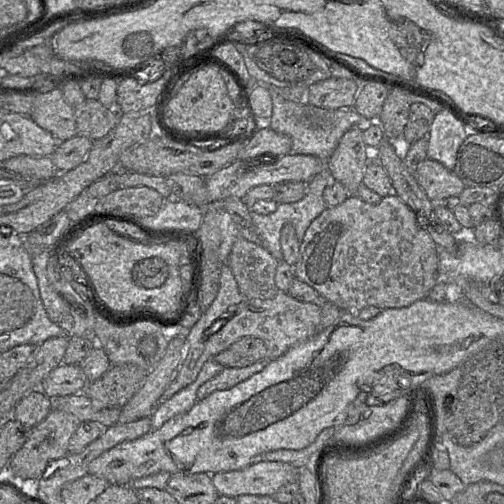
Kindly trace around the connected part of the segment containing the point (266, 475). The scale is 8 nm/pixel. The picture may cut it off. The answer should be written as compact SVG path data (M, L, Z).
M253 462L241 470L212 474L212 482L221 496L272 496L289 481L297 480L298 469L285 462Z

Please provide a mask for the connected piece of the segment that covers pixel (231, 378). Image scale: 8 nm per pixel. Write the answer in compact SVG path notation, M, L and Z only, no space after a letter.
M266 358L252 363L250 366L243 368L224 368L222 372L214 378L203 383L197 390L197 399L202 400L215 391L227 390L240 382L245 381L252 375L262 371L268 364Z

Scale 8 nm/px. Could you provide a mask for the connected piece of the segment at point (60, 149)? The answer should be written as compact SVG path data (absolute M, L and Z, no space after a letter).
M80 135L59 142L51 155L52 162L58 173L64 173L79 166L87 157L92 146L93 141Z

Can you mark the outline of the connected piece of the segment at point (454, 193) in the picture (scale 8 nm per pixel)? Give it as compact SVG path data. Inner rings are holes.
M431 159L420 162L414 176L434 203L448 197L458 197L465 188L463 182L451 170Z

